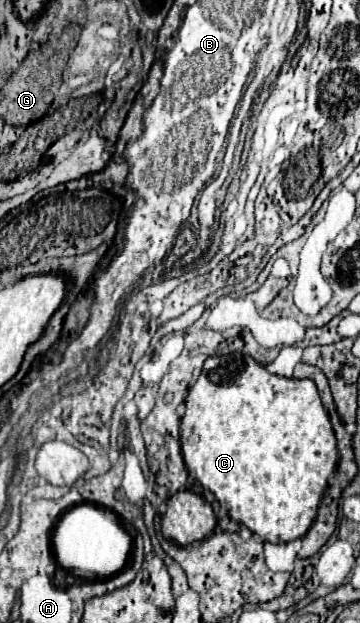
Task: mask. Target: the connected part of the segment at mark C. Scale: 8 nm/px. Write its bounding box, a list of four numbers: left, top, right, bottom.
[181,353,339,543]

